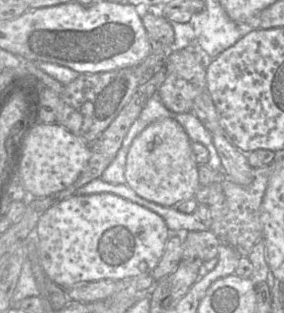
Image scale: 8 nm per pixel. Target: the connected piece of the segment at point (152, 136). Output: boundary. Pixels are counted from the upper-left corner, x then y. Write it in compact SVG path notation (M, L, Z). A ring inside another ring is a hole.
M162 119L147 126L132 142L125 165L125 184L141 198L163 207L194 198L200 185L198 164L187 134L173 119Z

